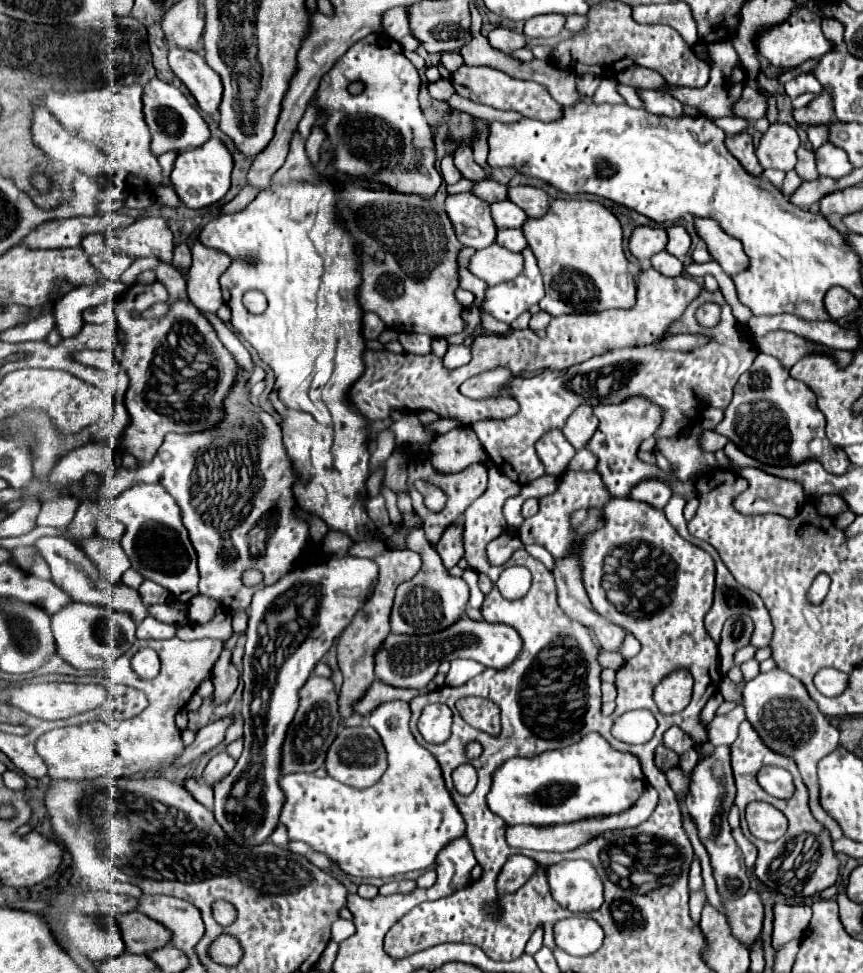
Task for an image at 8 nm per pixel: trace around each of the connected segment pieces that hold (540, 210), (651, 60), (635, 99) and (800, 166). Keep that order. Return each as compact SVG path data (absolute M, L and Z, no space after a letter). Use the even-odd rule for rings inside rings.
M513 186L509 188L511 202L515 202L529 218L541 218L549 210L549 196L545 190L535 186Z
M617 2L593 4L587 12L585 28L577 36L561 40L551 48L549 54L549 62L559 70L567 70L575 76L603 74L603 78L613 78L617 74L615 64L627 58L633 66L643 66L659 72L667 80L667 84L703 88L709 80L709 66L695 56L685 40L681 40L677 30L663 24L639 24L633 20L631 8Z
M617 82L617 90L630 107L636 109L644 108L643 102L640 100L635 88Z
M799 146L797 148L797 164L795 164L795 172L803 178L803 180L813 180L817 178L817 168L815 168L815 154L813 150Z

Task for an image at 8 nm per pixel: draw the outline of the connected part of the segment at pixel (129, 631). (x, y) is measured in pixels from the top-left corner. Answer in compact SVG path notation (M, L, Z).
M69 602L51 616L51 632L55 636L57 654L75 668L105 668L117 660L135 642L135 620L129 612L119 612L109 606Z

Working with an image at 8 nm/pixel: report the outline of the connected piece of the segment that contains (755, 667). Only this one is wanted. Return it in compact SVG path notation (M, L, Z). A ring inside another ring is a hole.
M747 660L741 664L741 672L743 672L743 682L735 684L737 688L743 688L743 684L747 684L751 678L755 678L759 674L759 662L757 660Z

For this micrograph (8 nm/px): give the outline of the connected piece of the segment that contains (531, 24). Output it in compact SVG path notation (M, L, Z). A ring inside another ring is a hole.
M535 16L533 20L525 22L525 36L529 38L549 38L557 36L563 30L565 16Z

